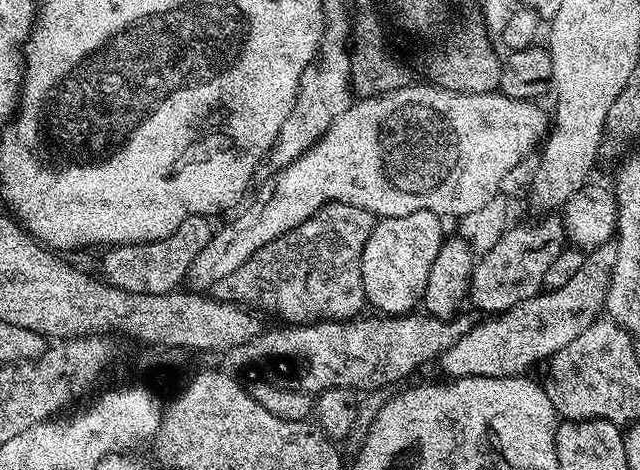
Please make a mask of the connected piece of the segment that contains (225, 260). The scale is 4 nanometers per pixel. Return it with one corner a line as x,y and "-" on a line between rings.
408,83
401,89
393,90
392,93
381,93
377,97
364,97
356,100
345,111
345,115
333,119
333,127
329,127
329,131
325,131
323,138
317,141
312,149
305,151
296,161
289,163
285,168
274,170
270,174
271,178
256,191
255,198
251,202
248,200
234,214
236,217
228,225
223,225
220,229
218,226
212,232
209,243
205,243
205,247
201,247
197,259
193,259
193,263
189,263
189,271
185,282
186,288
191,291
210,291
217,283
221,283
221,279
233,275
233,271
237,271
237,267
244,265
254,253
261,251
261,247
273,243
273,239
277,239
293,227
305,223
305,219
309,219
322,205
328,205
330,201
361,207
365,211
374,213
376,218
379,219
409,215
413,211
433,211
438,217
444,219
450,219
450,217
458,219
469,215
469,211
478,211
484,203
489,203
489,199
500,196
501,179
505,179
505,174
508,171
513,171
513,167
517,167
517,163
530,158
532,156
530,153
533,152
532,154
534,154
537,146
546,138
549,132
549,113
548,110
546,113
541,106
534,105
535,103
531,99
504,97
498,91
481,94
455,93
452,90
436,88
430,83
423,83
423,85

